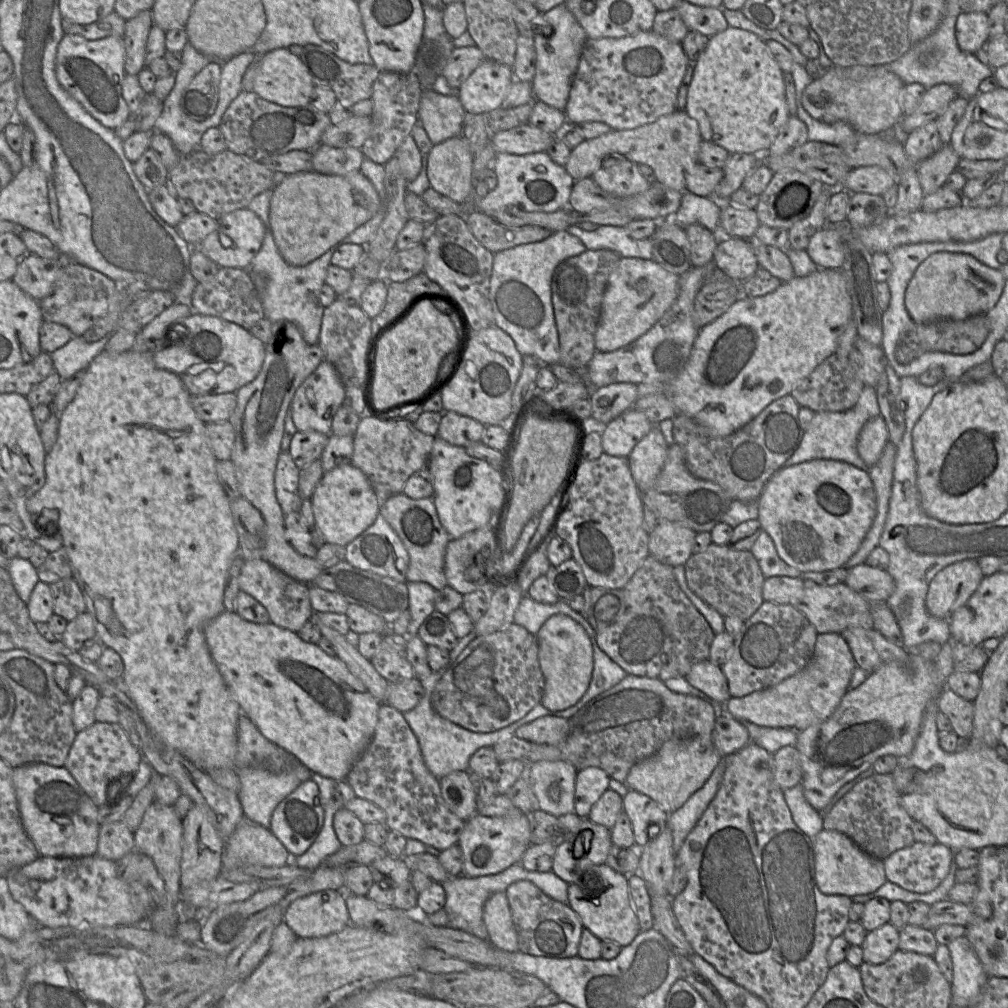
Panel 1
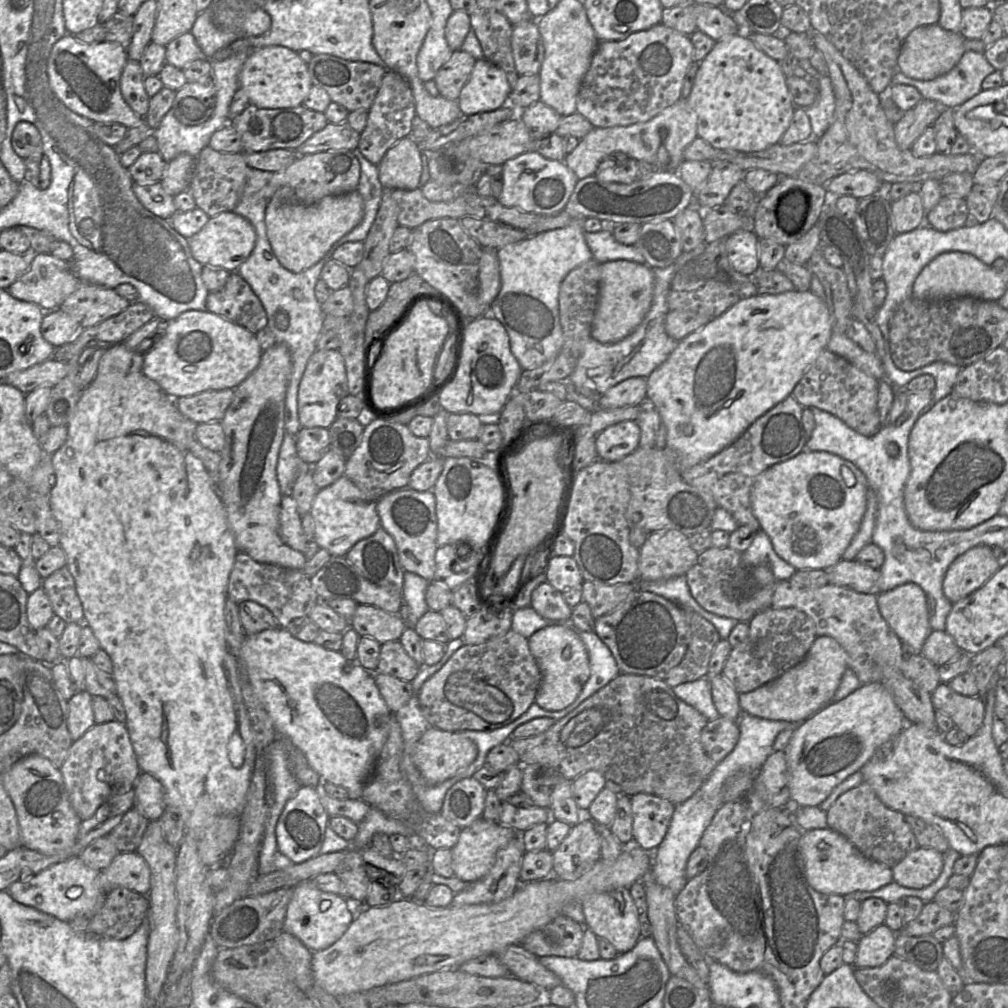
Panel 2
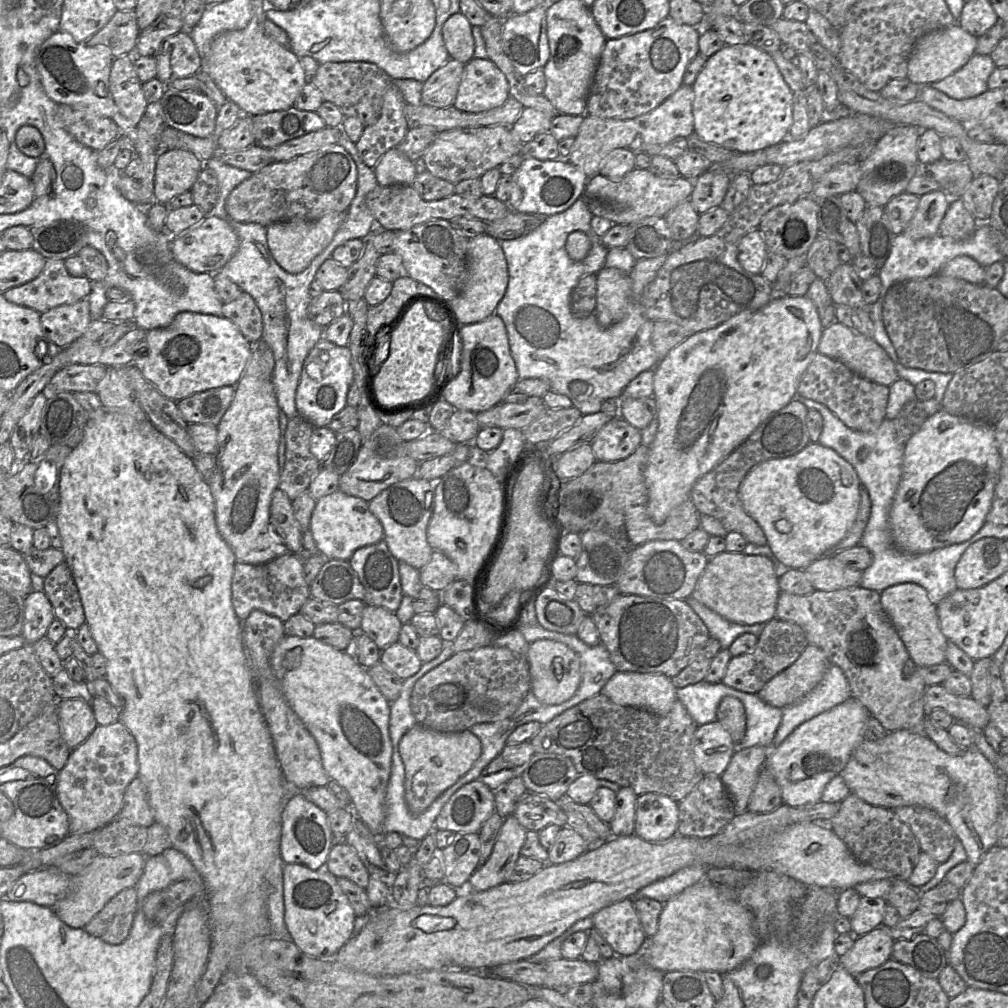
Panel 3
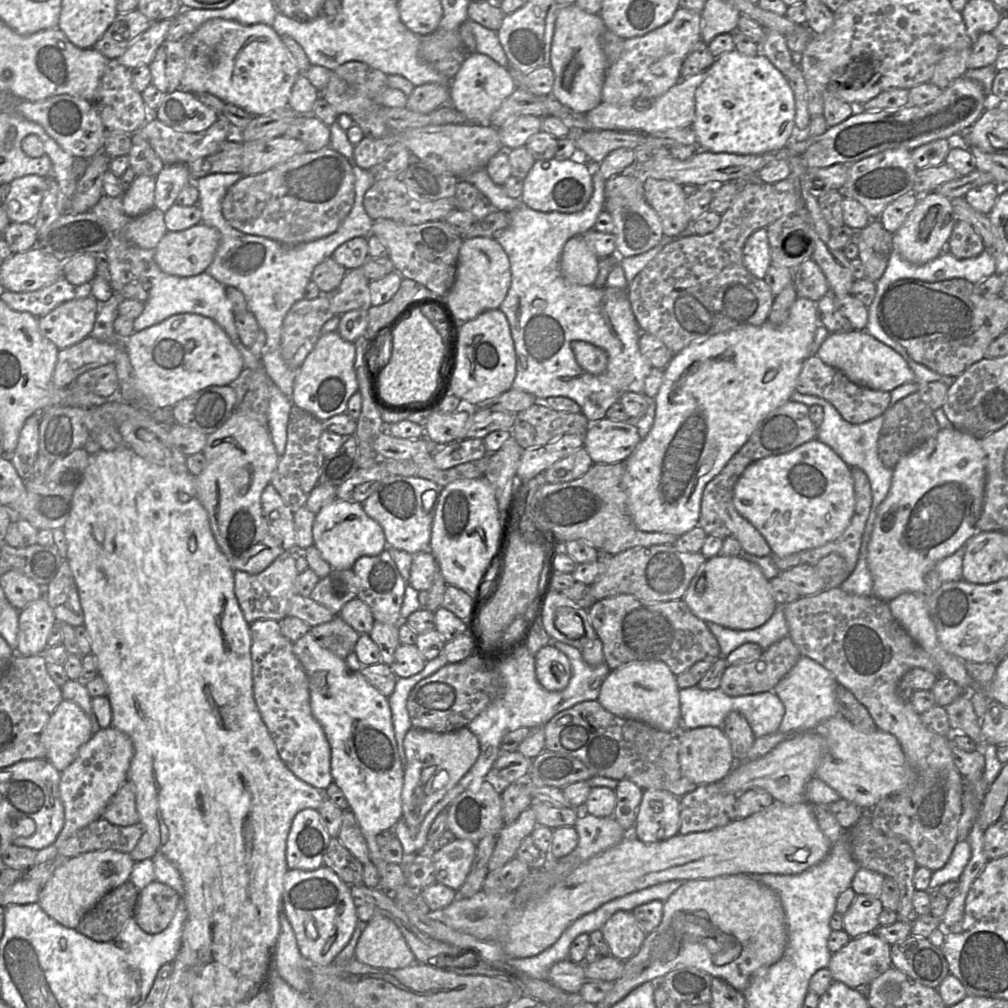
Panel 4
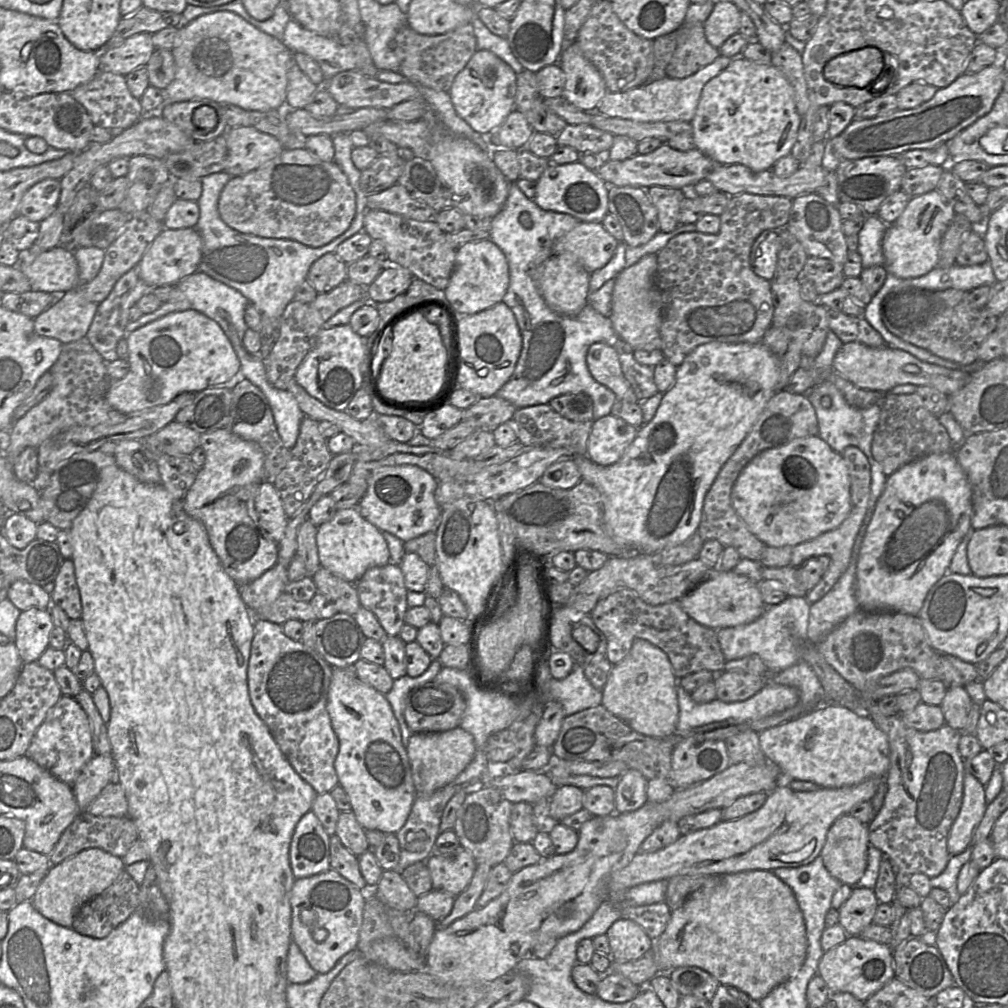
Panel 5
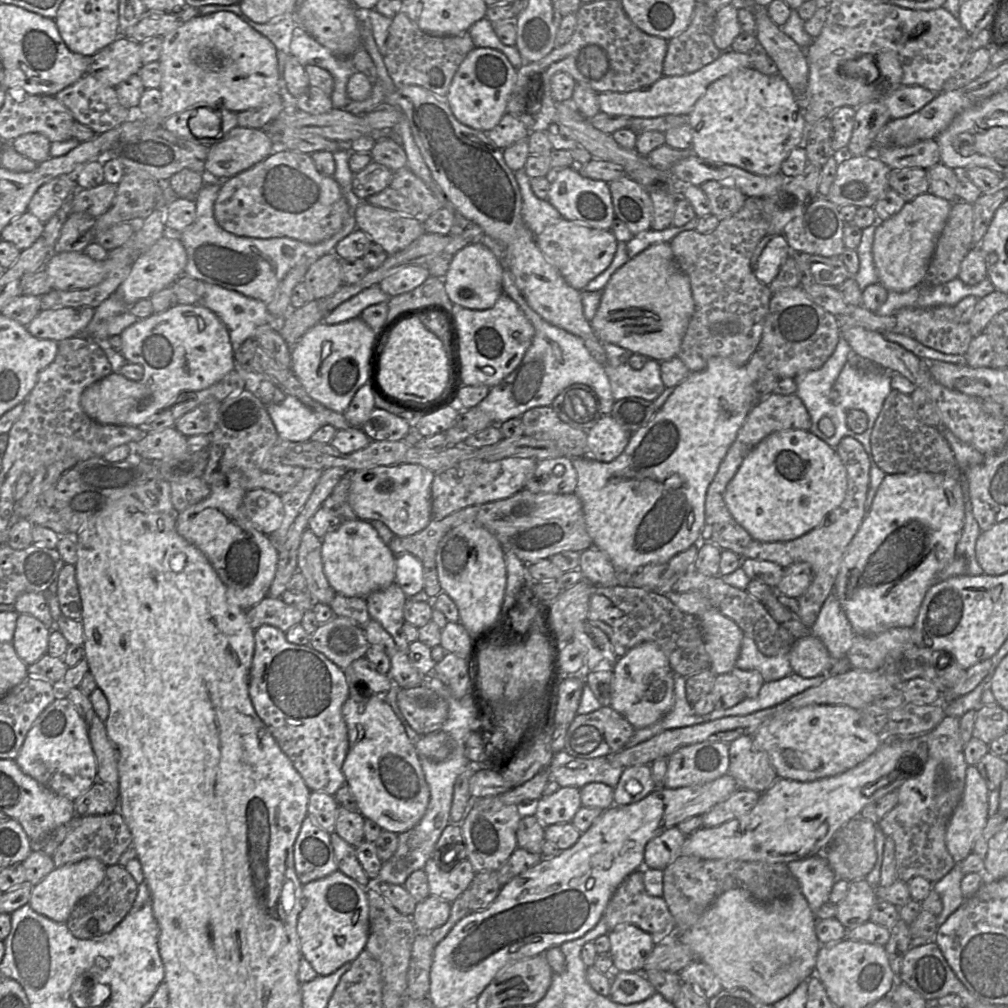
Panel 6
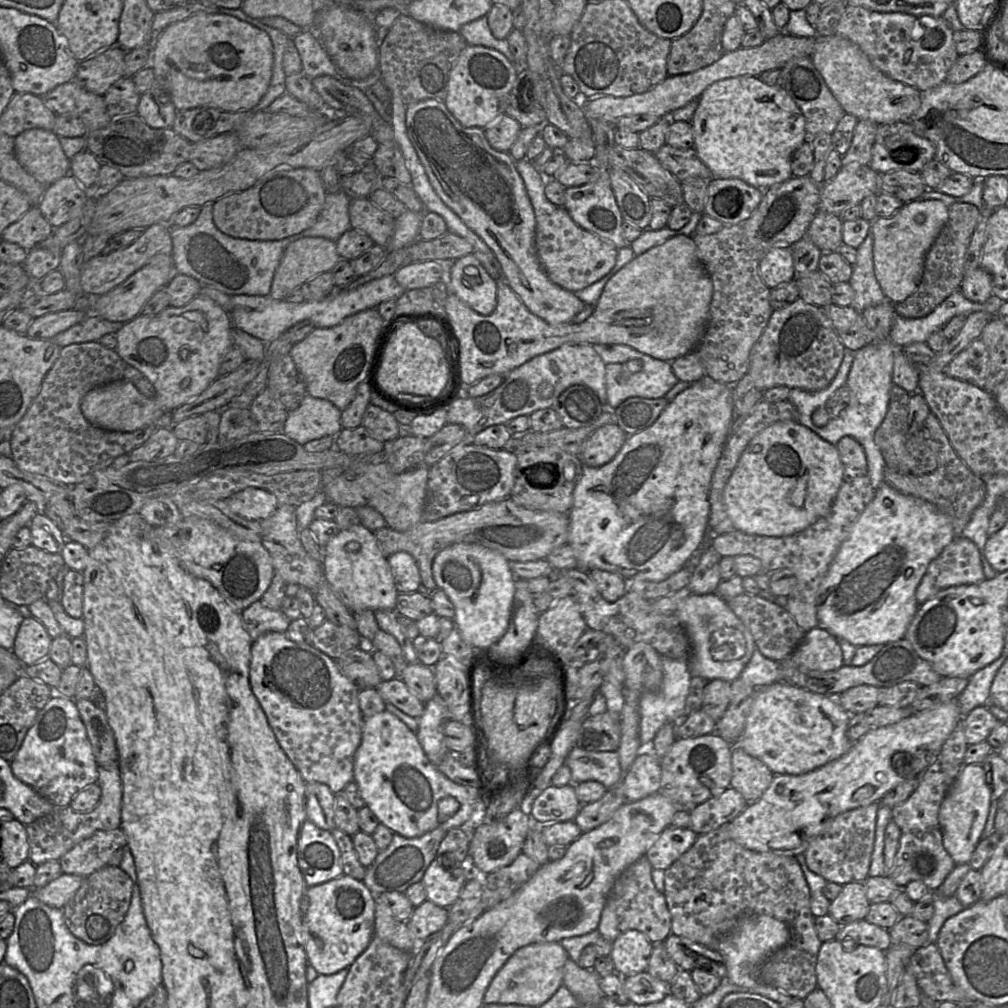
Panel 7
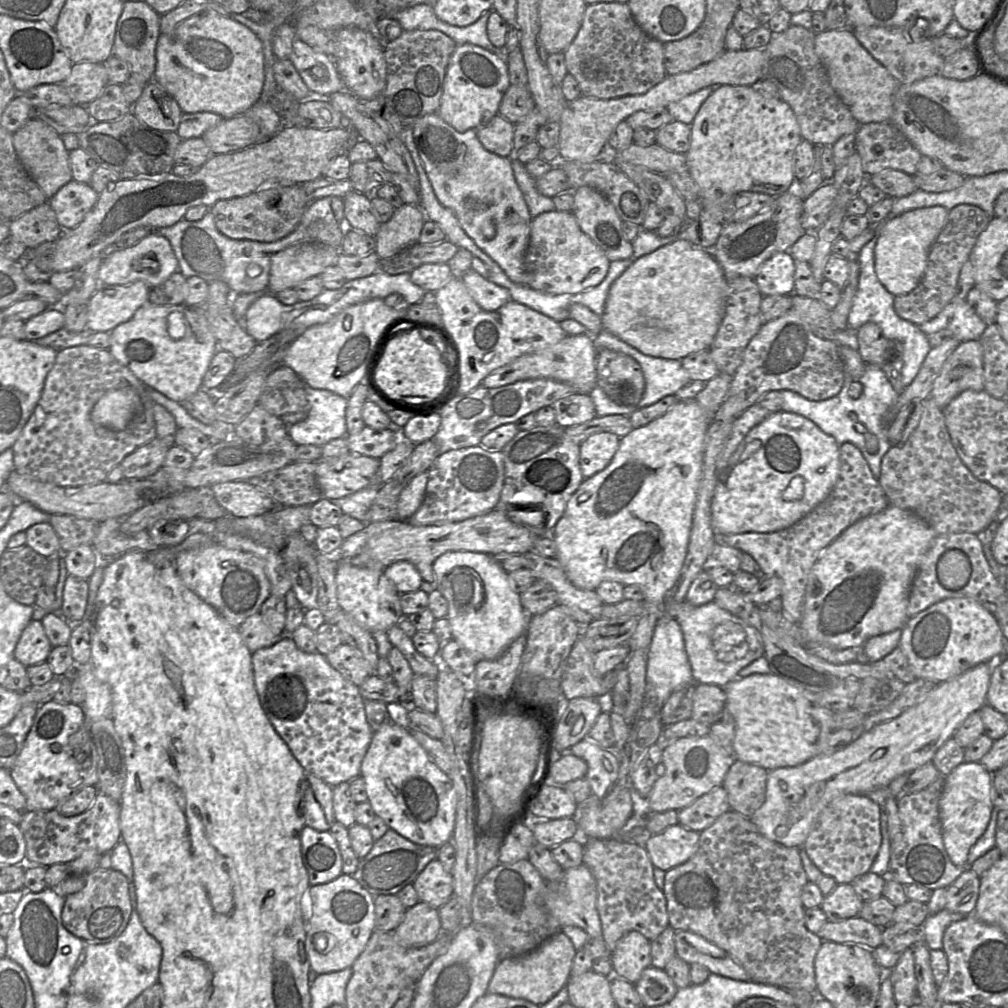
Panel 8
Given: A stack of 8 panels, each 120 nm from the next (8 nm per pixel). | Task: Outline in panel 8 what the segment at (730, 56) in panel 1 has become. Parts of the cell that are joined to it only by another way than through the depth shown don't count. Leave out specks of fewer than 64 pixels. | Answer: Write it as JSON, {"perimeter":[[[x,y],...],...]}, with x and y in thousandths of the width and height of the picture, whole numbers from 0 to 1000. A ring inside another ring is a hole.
{"perimeter":[[[742,84],[712,85],[686,123],[686,143],[681,153],[682,167],[694,188],[694,200],[736,189],[767,195],[789,189],[788,154],[796,139],[791,117],[776,98]]]}

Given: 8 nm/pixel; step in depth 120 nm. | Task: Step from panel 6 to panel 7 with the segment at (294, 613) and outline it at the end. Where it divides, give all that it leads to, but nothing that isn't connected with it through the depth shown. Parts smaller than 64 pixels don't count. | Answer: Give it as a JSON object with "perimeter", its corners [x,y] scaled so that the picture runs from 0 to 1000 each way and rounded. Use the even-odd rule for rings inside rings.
{"perimeter":[[[259,595],[250,598],[238,609],[250,636],[265,627],[283,627],[290,617],[279,604],[268,604]]]}

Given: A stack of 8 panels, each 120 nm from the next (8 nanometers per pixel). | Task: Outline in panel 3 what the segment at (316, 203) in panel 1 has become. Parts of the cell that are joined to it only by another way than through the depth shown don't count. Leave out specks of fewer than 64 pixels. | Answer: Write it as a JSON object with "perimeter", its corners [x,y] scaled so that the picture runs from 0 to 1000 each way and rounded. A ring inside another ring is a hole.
{"perimeter":[[[343,210],[327,211],[313,219],[288,218],[267,223],[265,241],[270,255],[287,272],[301,270],[328,241],[331,233],[343,217]]]}

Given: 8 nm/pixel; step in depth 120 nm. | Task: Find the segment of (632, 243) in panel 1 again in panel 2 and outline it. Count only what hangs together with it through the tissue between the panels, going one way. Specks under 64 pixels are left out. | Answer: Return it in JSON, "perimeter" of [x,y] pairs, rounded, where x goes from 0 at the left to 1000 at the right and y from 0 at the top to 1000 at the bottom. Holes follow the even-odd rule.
{"perimeter":[[[604,224],[593,230],[579,229],[579,235],[588,256],[595,262],[608,258],[641,262],[639,254],[630,243],[619,243],[610,238]]]}

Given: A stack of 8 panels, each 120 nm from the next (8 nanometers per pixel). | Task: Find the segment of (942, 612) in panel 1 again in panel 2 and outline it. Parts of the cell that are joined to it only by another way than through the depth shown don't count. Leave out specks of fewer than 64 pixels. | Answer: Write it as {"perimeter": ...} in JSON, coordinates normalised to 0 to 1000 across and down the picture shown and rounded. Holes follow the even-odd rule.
{"perimeter":[[[965,543],[942,560],[936,575],[937,590],[943,598],[950,597],[970,585],[991,564],[984,543]]]}

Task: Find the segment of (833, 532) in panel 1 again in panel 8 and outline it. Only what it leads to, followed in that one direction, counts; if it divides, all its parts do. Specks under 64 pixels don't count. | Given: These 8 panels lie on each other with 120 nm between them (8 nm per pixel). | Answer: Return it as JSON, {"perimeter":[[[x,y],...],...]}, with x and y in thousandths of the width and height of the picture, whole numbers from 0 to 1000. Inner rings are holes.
{"perimeter":[[[778,408],[766,410],[742,429],[717,468],[711,468],[705,497],[706,524],[710,531],[763,529],[782,524],[818,496],[830,477],[832,466],[833,441],[827,434],[795,412]],[[748,437],[753,437],[755,442],[746,449]]]}

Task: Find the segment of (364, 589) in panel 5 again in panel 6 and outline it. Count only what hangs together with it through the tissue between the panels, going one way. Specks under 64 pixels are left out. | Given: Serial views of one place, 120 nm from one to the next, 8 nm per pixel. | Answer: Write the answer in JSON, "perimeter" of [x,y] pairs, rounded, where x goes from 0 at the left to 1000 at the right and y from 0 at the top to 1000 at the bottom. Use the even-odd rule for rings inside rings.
{"perimeter":[[[391,577],[383,583],[369,587],[362,594],[368,614],[375,616],[389,631],[395,645],[405,650],[406,637],[400,627],[401,600],[405,591]]]}

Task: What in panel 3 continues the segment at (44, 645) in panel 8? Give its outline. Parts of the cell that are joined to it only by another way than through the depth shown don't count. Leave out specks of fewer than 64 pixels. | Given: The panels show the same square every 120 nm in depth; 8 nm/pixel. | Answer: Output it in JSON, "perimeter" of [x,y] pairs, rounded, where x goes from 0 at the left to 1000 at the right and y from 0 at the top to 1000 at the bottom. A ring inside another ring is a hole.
{"perimeter":[[[31,586],[25,592],[24,601],[22,632],[26,640],[31,640],[45,632],[55,613],[53,601],[44,586]]]}

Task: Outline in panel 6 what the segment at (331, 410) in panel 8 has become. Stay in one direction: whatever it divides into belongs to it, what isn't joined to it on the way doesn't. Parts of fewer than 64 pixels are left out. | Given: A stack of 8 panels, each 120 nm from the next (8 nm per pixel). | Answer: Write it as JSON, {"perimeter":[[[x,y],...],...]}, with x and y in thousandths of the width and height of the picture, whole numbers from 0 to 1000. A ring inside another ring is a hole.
{"perimeter":[[[284,392],[278,400],[264,401],[264,406],[278,436],[290,438],[306,438],[323,421],[307,404],[289,392]]]}

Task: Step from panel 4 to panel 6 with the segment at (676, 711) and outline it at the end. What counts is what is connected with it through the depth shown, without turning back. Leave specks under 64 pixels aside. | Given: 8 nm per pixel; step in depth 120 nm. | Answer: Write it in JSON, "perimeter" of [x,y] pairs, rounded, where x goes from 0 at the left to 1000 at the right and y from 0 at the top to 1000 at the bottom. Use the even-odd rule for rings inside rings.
{"perimeter":[[[647,636],[627,642],[612,654],[608,665],[605,701],[630,722],[643,721],[654,715],[669,698],[669,667],[657,644]]]}

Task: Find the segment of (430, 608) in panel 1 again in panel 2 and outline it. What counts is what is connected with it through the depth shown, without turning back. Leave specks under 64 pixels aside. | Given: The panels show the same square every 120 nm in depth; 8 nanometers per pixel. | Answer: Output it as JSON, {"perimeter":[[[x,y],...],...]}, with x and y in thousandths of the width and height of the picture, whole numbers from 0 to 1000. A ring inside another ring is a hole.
{"perimeter":[[[405,566],[401,567],[400,574],[400,597],[402,597],[407,604],[407,609],[403,616],[403,619],[405,622],[409,622],[411,624],[414,616],[426,604],[422,595],[422,589],[427,576],[412,568]]]}

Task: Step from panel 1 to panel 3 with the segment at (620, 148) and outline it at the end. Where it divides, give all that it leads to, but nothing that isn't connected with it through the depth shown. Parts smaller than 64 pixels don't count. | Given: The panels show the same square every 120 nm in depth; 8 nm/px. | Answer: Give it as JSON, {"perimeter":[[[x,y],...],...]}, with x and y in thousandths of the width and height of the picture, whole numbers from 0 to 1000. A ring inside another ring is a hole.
{"perimeter":[[[677,83],[650,108],[627,118],[600,118],[579,114],[563,160],[585,176],[594,173],[598,158],[606,150],[613,147],[624,147],[631,137],[636,137],[638,141],[644,143],[658,143],[671,137],[681,137],[688,131],[688,100],[688,86]]]}

